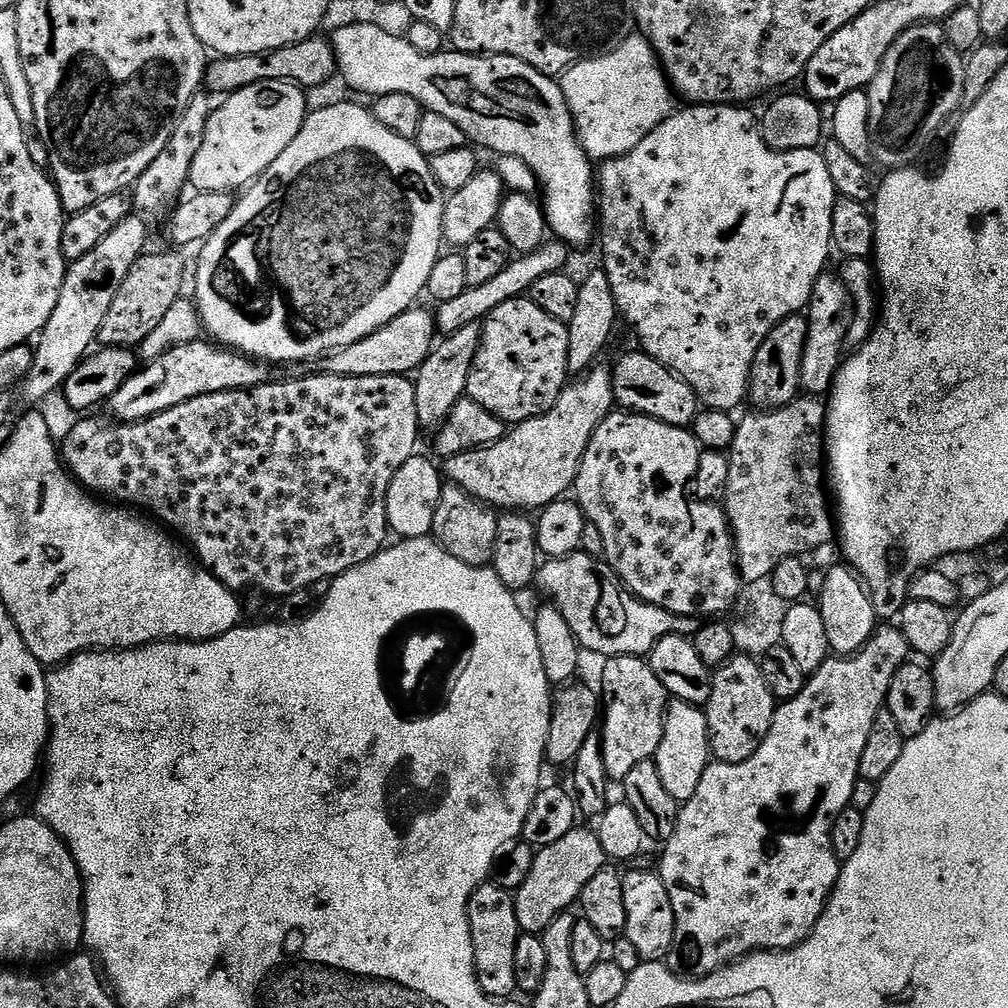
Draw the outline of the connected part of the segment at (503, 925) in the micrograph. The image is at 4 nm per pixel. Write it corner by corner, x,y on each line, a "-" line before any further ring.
485,882
468,903
468,921
474,946
476,977
482,990
493,998
508,998
517,991
514,978
514,946
522,935
518,926
518,914
513,893
495,882

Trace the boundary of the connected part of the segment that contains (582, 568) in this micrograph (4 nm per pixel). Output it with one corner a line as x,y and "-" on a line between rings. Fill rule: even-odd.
581,550
571,552
569,556
563,556
557,560
548,558
541,563
537,574
536,584
546,595
551,603
566,618
574,638
580,643
585,653
597,652
600,658
611,658
614,656
639,656
647,657
653,646
662,638
673,634
691,637
700,628
701,621
694,616
675,616
673,612
662,610
653,604
647,604
639,600
633,592
625,590
619,583
613,582
614,577
611,568
601,562
595,555
589,555

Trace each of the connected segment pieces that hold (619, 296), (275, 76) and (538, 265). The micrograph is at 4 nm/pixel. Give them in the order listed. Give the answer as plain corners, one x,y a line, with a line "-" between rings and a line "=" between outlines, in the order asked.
698,104
695,106
684,106
681,110
673,111
659,124
649,136
642,138
642,142
638,142
638,146
634,146
634,150
630,150
624,156
618,156
615,160
606,160
599,165
598,168
598,244
600,240
600,248
604,251
604,264
602,270
608,276
608,281
612,287
612,293
616,299
616,307
619,315
628,319
630,327
636,331
636,336
640,339
639,347
652,356
660,364
665,364
671,372
676,373
681,380
685,380
696,392
696,397
700,399
701,405
705,409
716,409
719,412
731,413
732,408
736,408
740,403
745,403
748,394
748,383
750,382
750,370
754,362
754,354
758,354
758,346
762,346
762,342
766,338
766,334
770,334
770,330
774,330
774,326
778,326
778,322
782,322
787,316
795,316
803,313
807,309
810,302
810,294
814,290
814,282
829,267
828,252
833,251
832,247
832,215
834,214
834,206
838,199
838,193
834,182
830,182
830,170
826,170
826,162
824,161
823,151
816,148
803,148
802,150
790,150
789,152
778,152
771,148
764,137
760,134
757,117
752,117
747,107
729,106
727,104
=
317,34
310,40
303,40
294,46
286,46
273,52
263,52
260,56
250,54
213,59
204,74
204,84
209,88
207,91
217,92
217,97
223,98
258,82
290,82
305,90
320,88
338,72
331,39
324,37
323,40
322,37
323,35
=
548,242
535,252
517,255
512,263
506,266
506,270
490,278
490,282
482,282
482,286
477,288
470,286
465,292
458,294
458,298
450,298
448,304
439,305
439,331
444,334
457,332
462,330
462,326
470,326
483,321
484,317
489,316
494,309
502,306
502,302
521,299
540,278
561,271
568,260
568,252
570,252
569,245
563,242

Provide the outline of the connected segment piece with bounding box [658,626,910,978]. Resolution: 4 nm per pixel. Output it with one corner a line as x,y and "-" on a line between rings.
877,627
857,652
846,656
829,655
828,659
822,662
822,666
818,666
818,670
805,679
804,689
793,700
785,700
777,707
762,746
758,746
758,750
753,756
746,758
746,762
709,763
708,769
702,774
702,782
698,782
698,790
694,790
692,797
683,801
679,809
674,834
663,845
664,853
661,854
660,865
658,865
660,877
662,882
666,882
666,890
674,906
674,922
676,923
674,946
668,952
666,964
677,976
685,978
708,976
750,952
793,948
814,930
818,918
828,904
828,897
832,895
832,887
836,885
842,867
842,861
834,854
832,845
834,818
838,818
838,814
842,814
842,810
851,805
854,786
860,775
862,749
866,747
870,726
874,726
874,718
885,707
888,687
894,674
902,665
909,663
909,660
910,649
899,627

